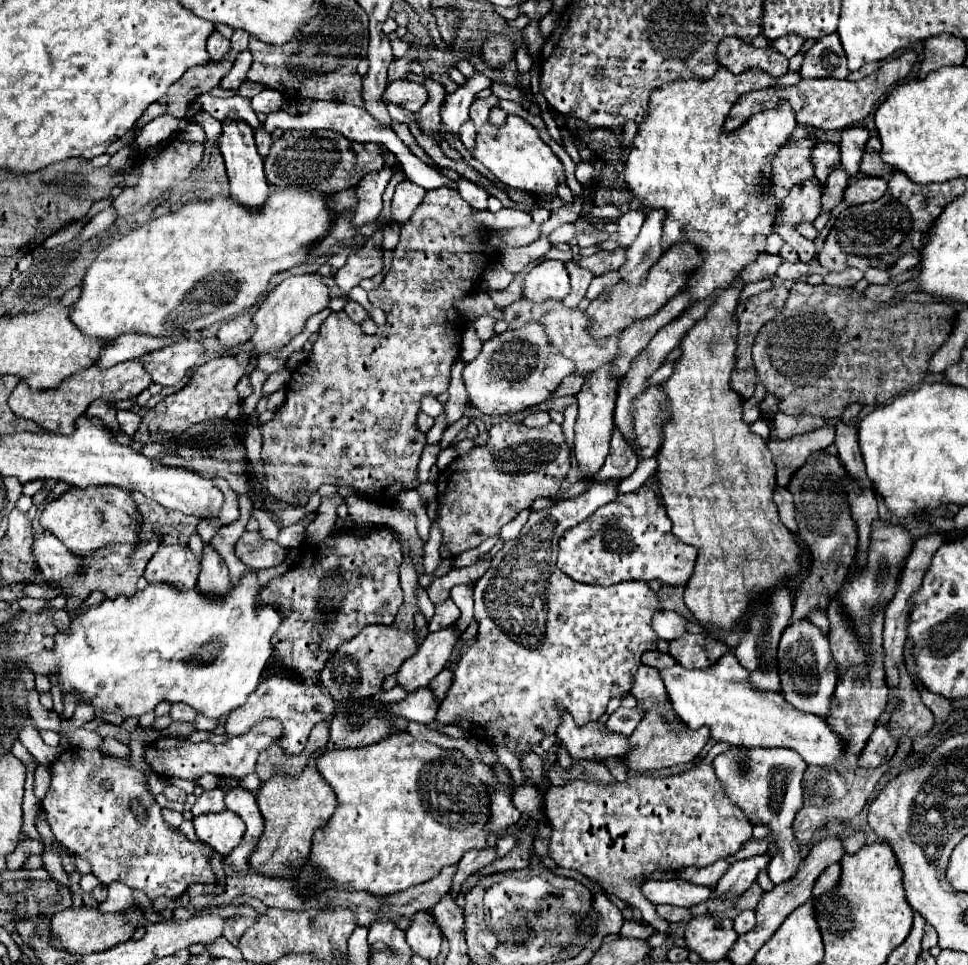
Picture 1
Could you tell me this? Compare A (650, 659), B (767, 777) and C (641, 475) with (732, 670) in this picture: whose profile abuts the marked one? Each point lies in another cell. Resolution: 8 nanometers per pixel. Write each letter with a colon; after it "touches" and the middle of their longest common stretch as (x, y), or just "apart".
A: touches (667, 667)
B: touches (775, 747)
C: apart

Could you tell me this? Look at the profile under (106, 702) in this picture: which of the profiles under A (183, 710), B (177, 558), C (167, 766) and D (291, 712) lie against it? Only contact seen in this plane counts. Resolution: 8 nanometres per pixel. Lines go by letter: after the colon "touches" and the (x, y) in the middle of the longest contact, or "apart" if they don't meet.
A: touches (186, 704)
B: touches (173, 586)
C: apart
D: touches (247, 697)

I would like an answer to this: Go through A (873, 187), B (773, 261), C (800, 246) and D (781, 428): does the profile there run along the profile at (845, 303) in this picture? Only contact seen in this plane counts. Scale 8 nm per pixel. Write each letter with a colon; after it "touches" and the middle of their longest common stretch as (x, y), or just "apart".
A: apart
B: apart
C: apart
D: touches (803, 414)

